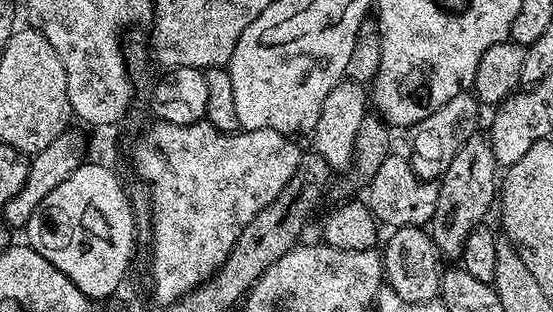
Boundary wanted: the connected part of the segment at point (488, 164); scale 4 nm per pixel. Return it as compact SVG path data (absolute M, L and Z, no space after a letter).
M475 134L466 141L464 146L452 158L446 171L440 177L438 197L436 198L436 214L432 214L428 231L432 242L438 247L439 257L454 262L461 257L462 247L471 230L479 227L496 200L496 177L500 168L496 163L487 137Z

